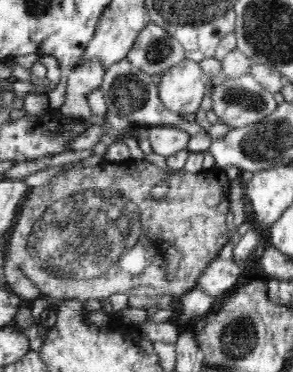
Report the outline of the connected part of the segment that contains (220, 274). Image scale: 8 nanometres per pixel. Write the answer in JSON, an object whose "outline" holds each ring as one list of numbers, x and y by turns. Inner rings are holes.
{"outline":[[216,257,197,279,197,287,212,297,218,297,236,285,236,280,241,275,243,267,242,262,236,260,236,257,229,260]]}

